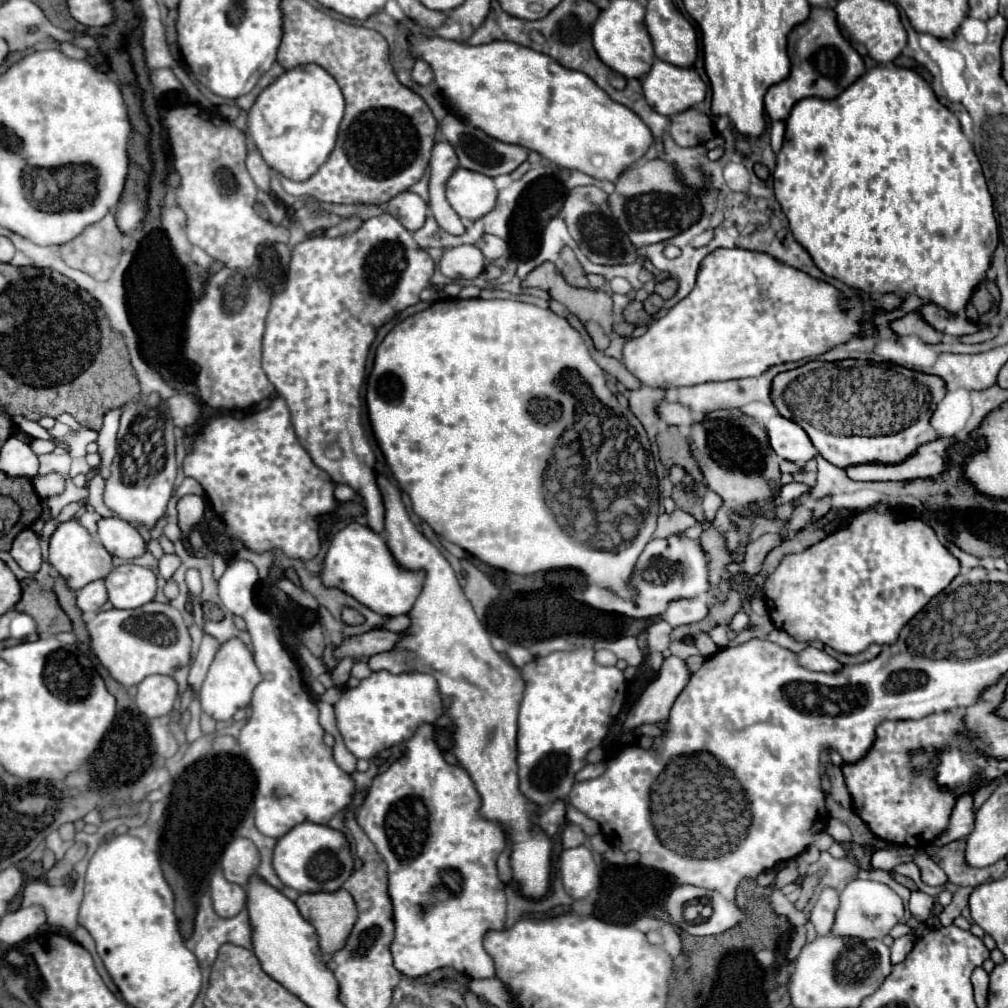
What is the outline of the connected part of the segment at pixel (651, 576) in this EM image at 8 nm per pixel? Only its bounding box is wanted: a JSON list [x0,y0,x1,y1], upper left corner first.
[584,533,710,619]

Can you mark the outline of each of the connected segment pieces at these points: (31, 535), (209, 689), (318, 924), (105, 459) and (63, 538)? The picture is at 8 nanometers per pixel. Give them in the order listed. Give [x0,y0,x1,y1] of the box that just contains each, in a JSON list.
[[12,529,42,575],[198,637,262,721],[296,889,358,955],[98,409,120,479],[48,521,112,591]]

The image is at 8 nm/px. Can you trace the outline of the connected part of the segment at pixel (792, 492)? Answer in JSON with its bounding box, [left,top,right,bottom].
[774,483,812,505]

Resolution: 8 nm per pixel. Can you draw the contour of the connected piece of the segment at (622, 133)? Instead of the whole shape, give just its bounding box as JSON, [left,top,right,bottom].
[410,33,652,183]

